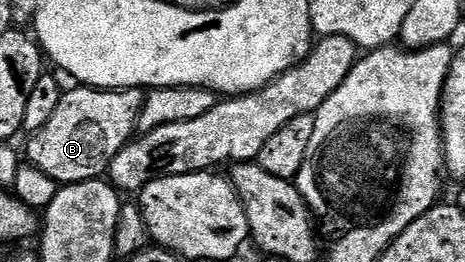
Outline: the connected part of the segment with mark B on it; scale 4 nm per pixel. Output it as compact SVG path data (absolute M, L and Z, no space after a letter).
M74 86L74 89L63 91L60 98L60 106L56 106L56 111L52 113L52 118L48 122L48 126L44 126L39 132L33 133L29 137L30 140L26 144L26 156L25 159L32 166L36 166L40 170L44 170L44 174L48 174L48 178L52 178L59 186L67 184L82 183L85 180L97 180L105 177L110 170L110 163L112 158L116 158L116 154L120 154L120 150L125 144L130 143L135 139L136 129L138 126L138 115L142 109L142 101L144 99L143 93L138 90L103 90L101 88L92 88L89 86Z

